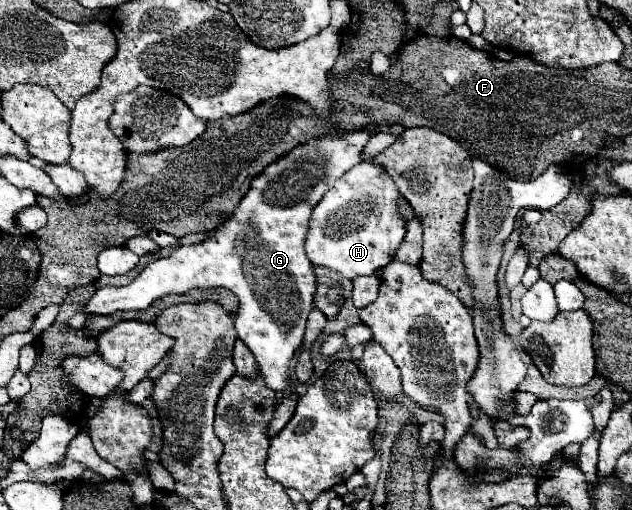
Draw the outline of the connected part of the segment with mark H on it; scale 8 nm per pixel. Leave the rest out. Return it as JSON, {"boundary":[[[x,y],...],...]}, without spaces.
{"boundary":[[[373,159],[349,169],[313,209],[305,241],[309,261],[335,269],[347,279],[371,275],[389,265],[407,233],[407,221],[399,211],[399,199],[401,193],[397,185]]]}

